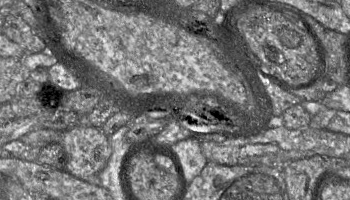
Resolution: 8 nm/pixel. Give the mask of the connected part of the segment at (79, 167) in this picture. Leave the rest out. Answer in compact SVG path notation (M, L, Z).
M86 122L66 130L60 144L66 153L65 170L85 181L96 180L112 154L109 136Z

